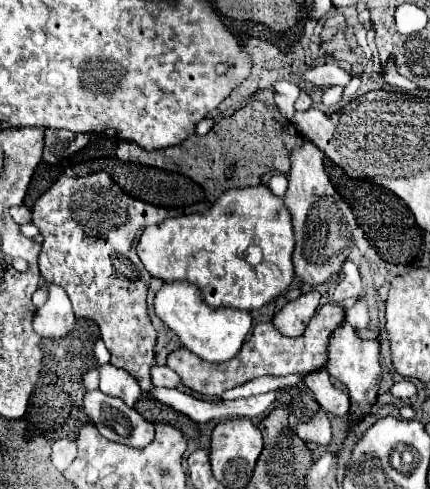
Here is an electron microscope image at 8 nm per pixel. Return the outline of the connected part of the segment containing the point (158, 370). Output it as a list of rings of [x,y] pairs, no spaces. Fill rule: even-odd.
[[[155,365],[151,369],[151,377],[153,377],[153,385],[155,387],[171,387],[171,389],[177,389],[181,385],[179,375],[173,369],[169,369],[167,365],[165,367]]]

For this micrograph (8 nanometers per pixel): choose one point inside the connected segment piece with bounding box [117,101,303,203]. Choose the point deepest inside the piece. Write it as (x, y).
(239, 149)

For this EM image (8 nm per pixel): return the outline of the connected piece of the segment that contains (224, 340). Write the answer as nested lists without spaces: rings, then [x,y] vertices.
[[[171,281],[171,283],[165,283],[157,295],[155,295],[155,313],[157,317],[181,339],[181,343],[191,351],[195,353],[197,357],[201,357],[203,361],[209,361],[209,363],[223,363],[223,361],[229,361],[237,355],[237,351],[241,349],[247,333],[251,331],[251,315],[247,311],[237,311],[237,309],[211,309],[203,297],[201,297],[201,291],[187,283],[187,281]]]

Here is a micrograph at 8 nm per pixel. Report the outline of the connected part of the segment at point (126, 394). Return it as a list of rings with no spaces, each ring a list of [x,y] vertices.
[[[111,363],[99,367],[99,379],[101,379],[101,383],[99,383],[101,393],[119,397],[129,407],[133,407],[133,403],[141,395],[141,389],[139,389],[135,377],[131,377],[125,369],[119,369]]]

